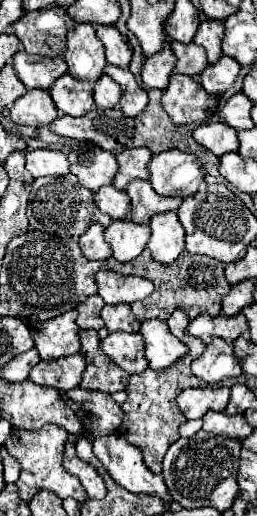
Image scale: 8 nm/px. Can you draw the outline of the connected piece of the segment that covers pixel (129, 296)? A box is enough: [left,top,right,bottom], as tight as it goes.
[96,269,154,305]

